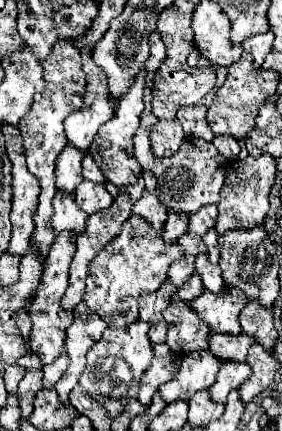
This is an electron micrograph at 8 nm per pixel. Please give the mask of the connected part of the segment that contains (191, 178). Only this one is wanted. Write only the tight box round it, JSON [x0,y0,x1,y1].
[134,112,226,214]

